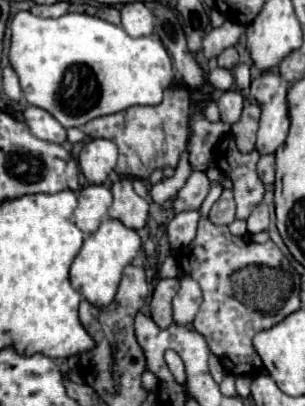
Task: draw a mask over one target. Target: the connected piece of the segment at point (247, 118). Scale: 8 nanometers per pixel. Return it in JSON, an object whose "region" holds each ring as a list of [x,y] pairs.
{"region":[[[248,105],[242,111],[242,117],[238,123],[232,125],[232,133],[236,137],[236,145],[242,153],[250,153],[256,145],[256,133],[260,121],[260,109],[258,105]]]}

